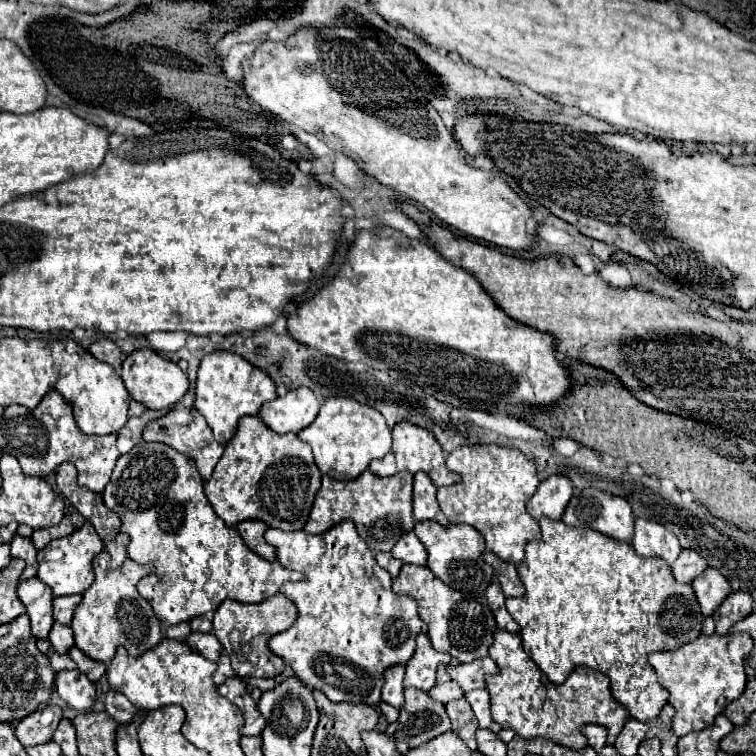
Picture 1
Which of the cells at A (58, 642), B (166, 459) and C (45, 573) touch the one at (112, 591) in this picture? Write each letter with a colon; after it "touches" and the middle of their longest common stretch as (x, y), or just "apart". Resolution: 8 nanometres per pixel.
A: touches (73, 633)
B: touches (138, 590)
C: touches (87, 587)

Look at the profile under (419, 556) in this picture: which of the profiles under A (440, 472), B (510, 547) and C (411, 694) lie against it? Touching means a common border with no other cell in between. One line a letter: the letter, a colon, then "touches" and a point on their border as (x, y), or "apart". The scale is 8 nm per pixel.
A: apart
B: apart
C: apart

